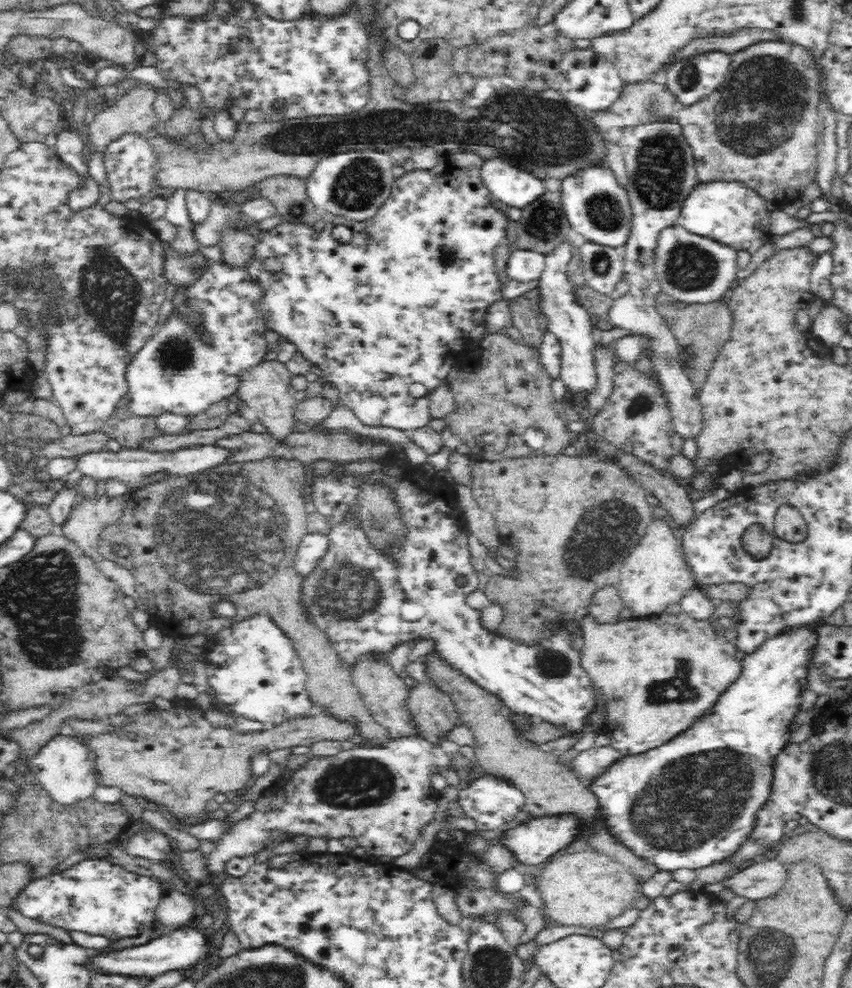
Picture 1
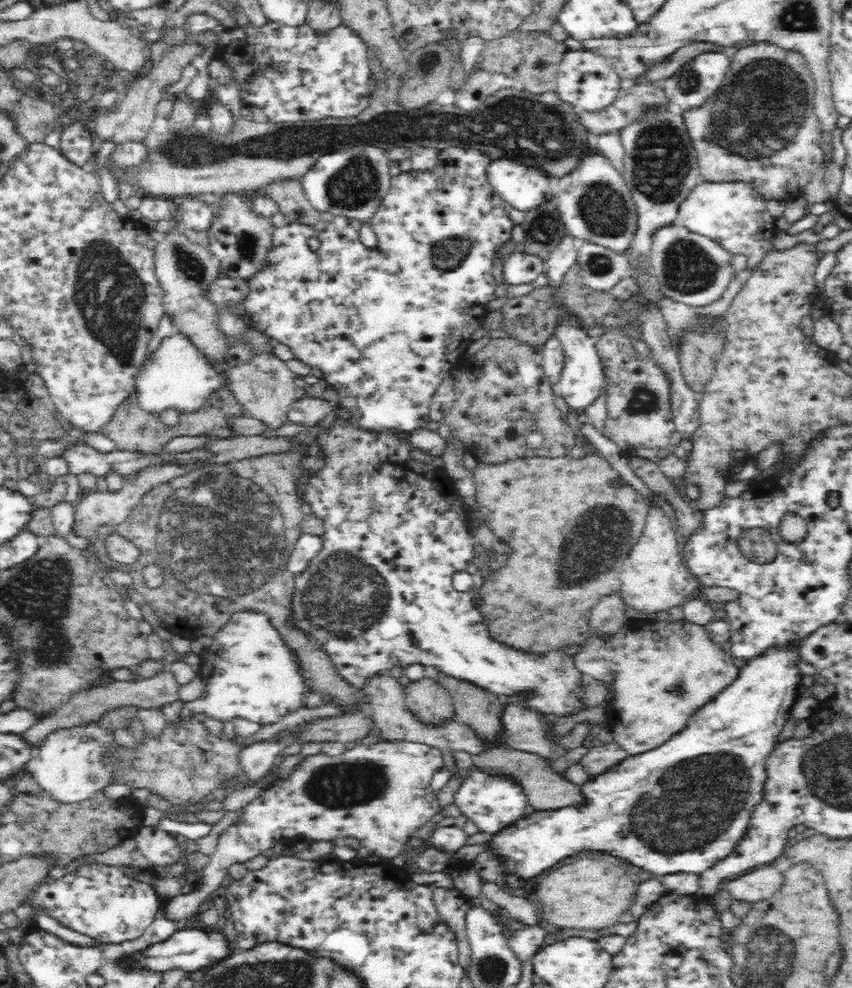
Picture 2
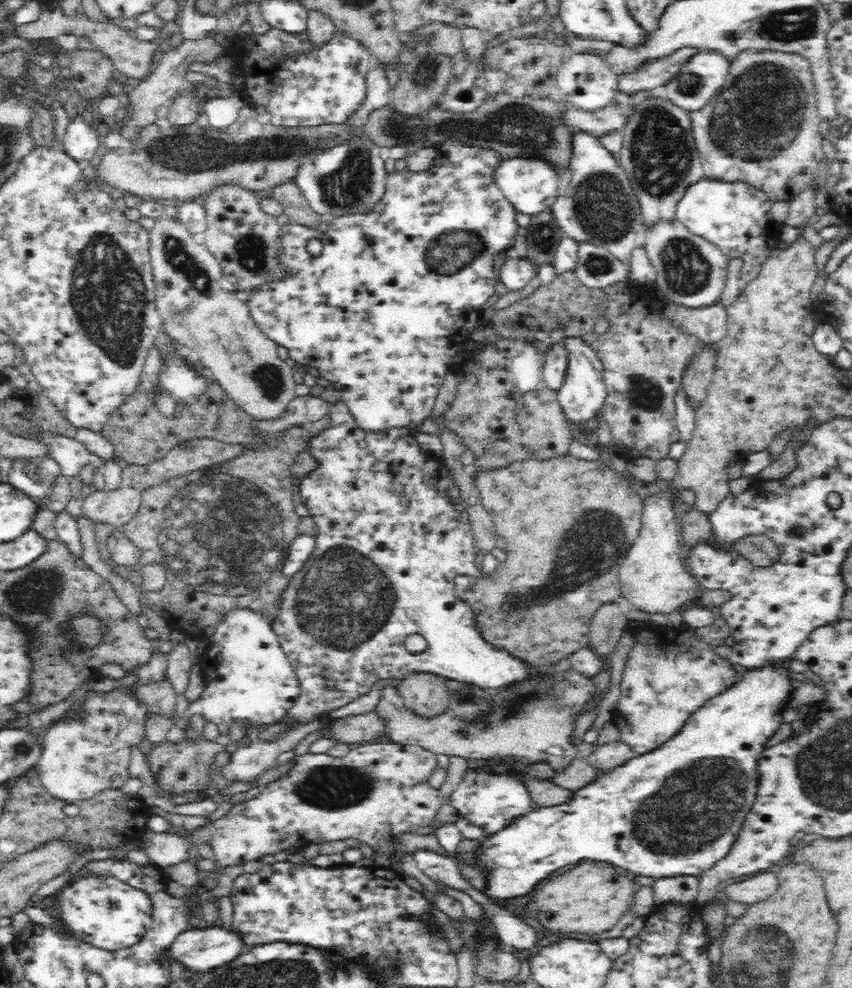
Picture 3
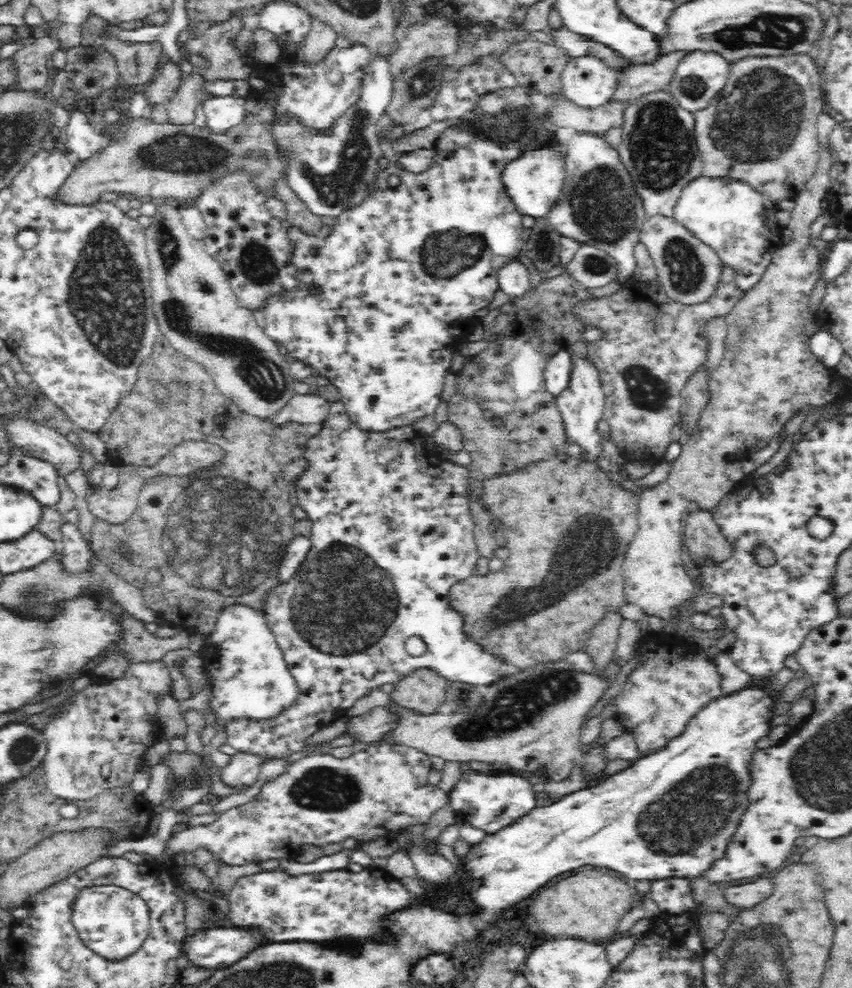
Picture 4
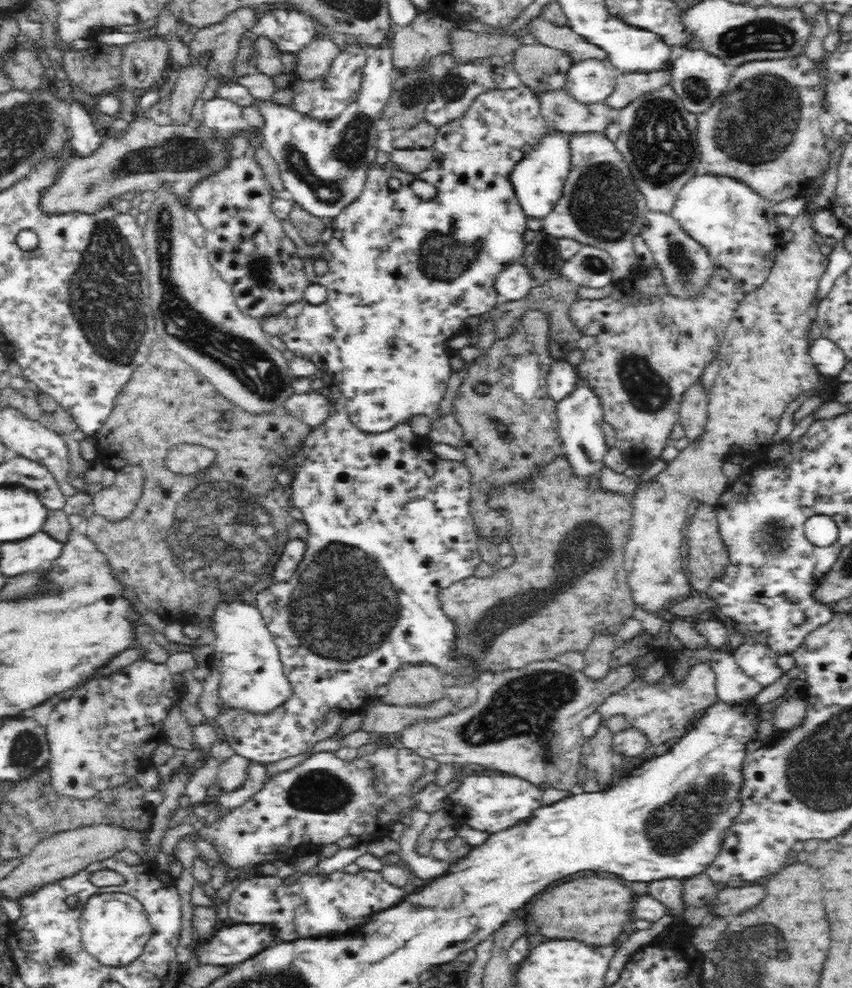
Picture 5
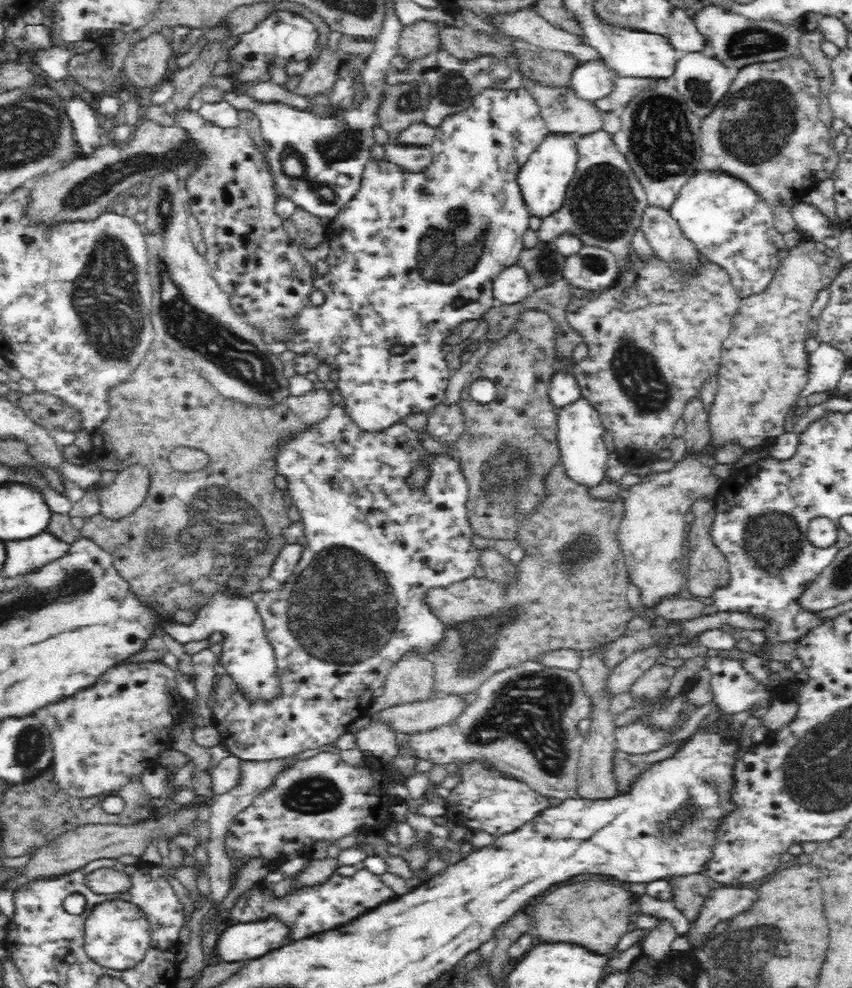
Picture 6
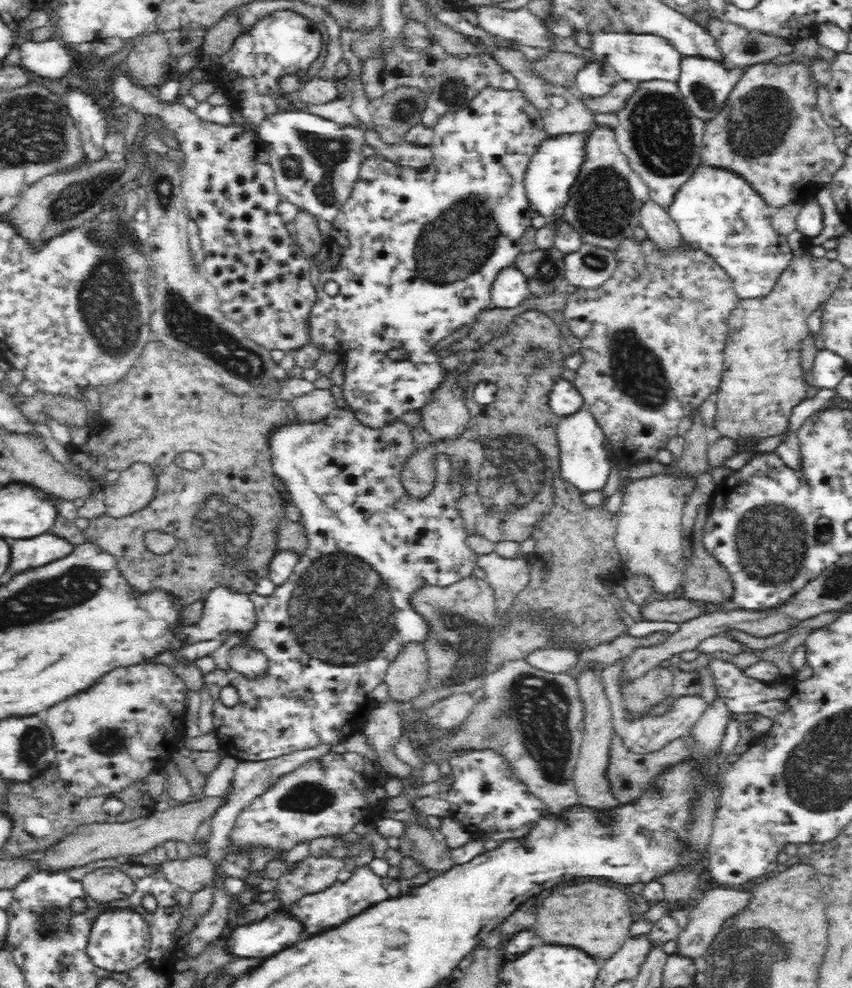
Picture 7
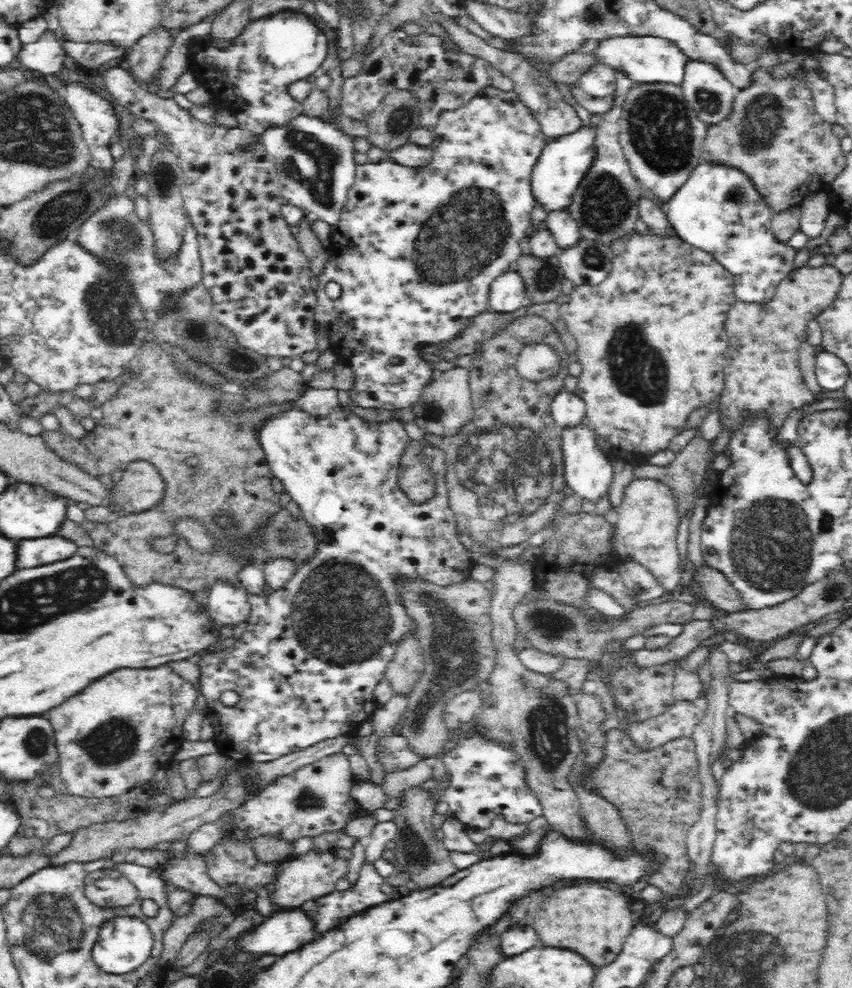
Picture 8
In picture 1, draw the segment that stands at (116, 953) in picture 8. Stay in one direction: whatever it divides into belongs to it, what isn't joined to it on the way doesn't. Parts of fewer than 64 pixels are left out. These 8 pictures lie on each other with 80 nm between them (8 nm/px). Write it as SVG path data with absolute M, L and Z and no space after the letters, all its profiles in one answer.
M86 858L66 870L30 880L15 896L12 908L26 918L68 932L105 936L109 942L135 937L146 931L164 894L161 883L150 876L130 872L106 859Z

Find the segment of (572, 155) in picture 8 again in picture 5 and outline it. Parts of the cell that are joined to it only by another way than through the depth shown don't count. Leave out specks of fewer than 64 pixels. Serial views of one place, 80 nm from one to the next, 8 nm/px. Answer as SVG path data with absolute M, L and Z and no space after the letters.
M549 131L543 140L512 168L508 181L520 209L527 218L543 220L552 213L570 173L570 158L568 142L561 137L560 132Z

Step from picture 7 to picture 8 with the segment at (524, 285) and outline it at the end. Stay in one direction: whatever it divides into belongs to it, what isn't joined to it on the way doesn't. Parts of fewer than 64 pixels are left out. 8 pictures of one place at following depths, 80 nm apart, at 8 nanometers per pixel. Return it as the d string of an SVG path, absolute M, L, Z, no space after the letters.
M509 268L492 282L492 290L489 291L489 310L512 312L530 302L524 278L520 277L520 273L515 269Z

